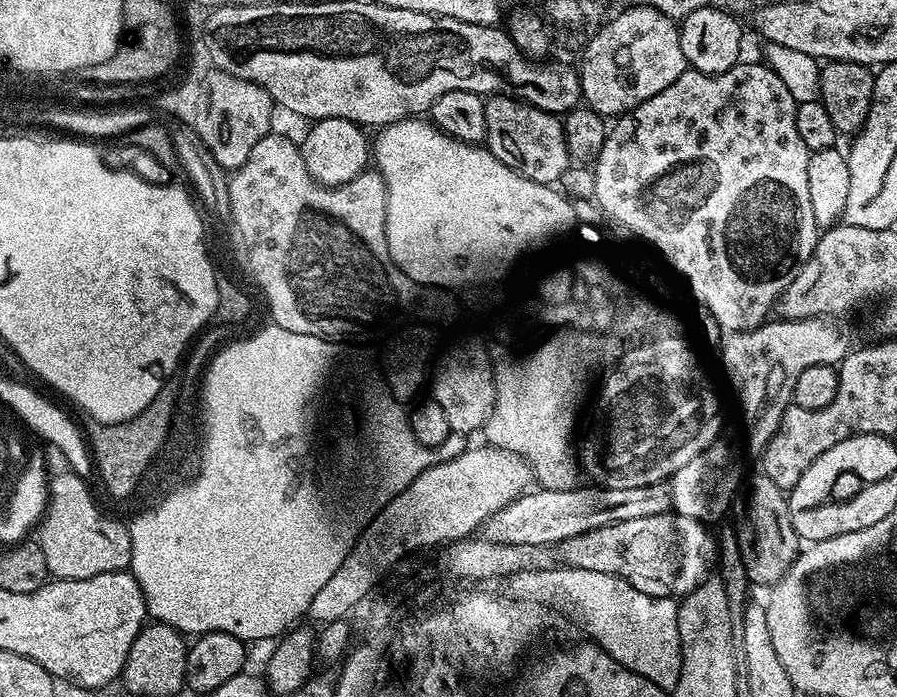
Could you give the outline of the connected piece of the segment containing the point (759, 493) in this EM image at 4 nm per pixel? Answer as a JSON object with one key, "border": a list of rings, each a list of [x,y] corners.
{"border":[[[757,476],[750,488],[749,525],[743,526],[738,540],[747,576],[756,584],[770,586],[787,577],[789,568],[799,556],[802,542],[793,528],[787,495],[770,477]]]}

